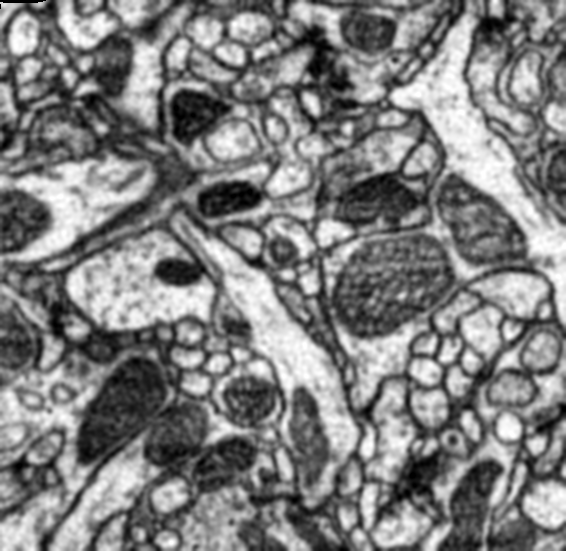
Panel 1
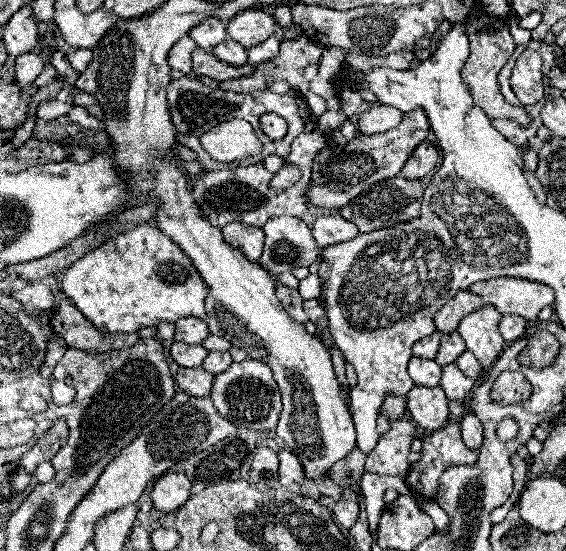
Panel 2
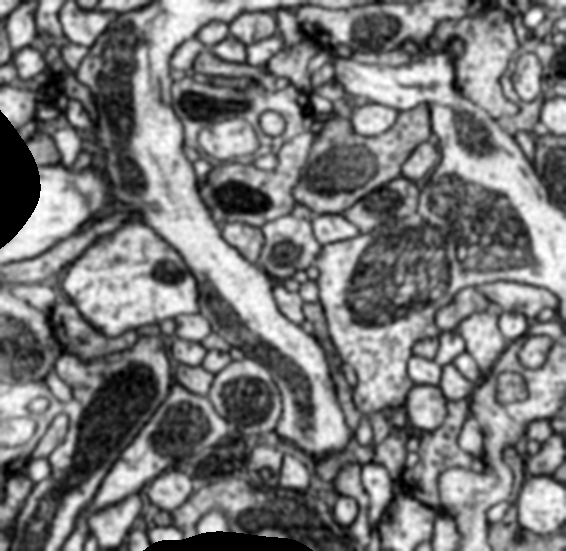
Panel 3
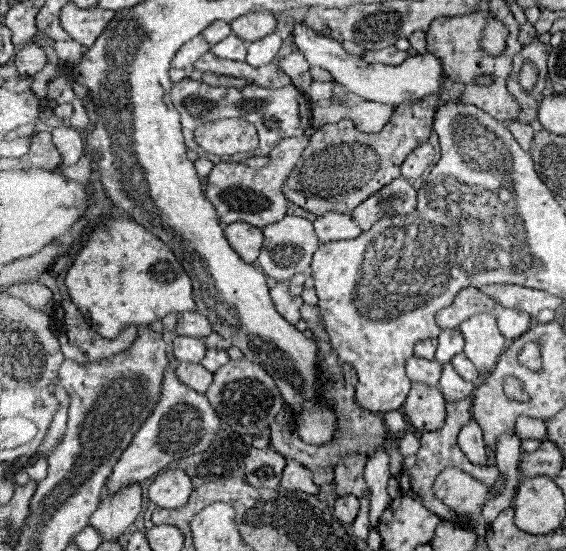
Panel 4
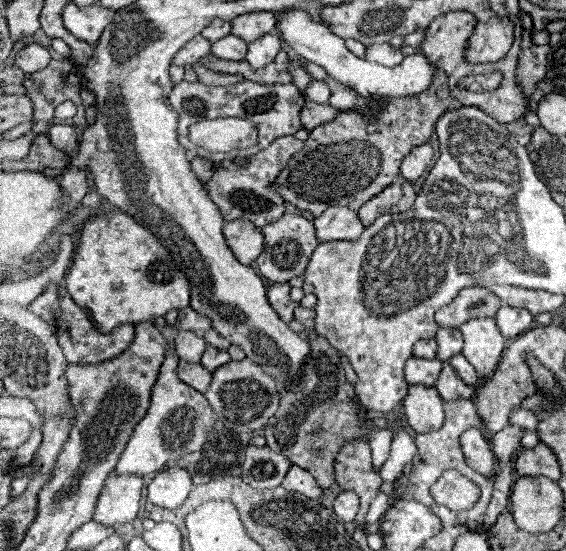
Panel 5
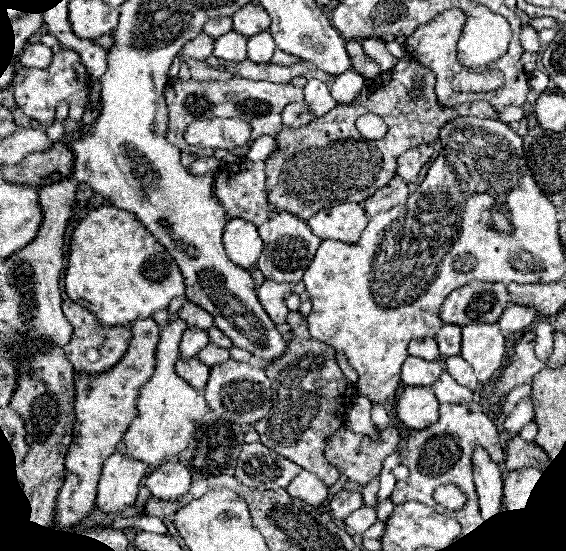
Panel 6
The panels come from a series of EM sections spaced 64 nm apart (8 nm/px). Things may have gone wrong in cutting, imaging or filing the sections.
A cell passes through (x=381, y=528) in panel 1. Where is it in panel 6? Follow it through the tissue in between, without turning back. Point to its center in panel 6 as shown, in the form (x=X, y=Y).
(x=414, y=525)

